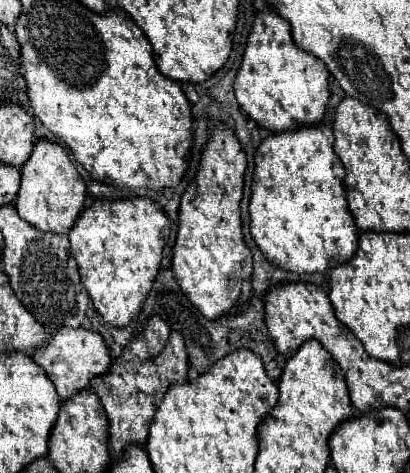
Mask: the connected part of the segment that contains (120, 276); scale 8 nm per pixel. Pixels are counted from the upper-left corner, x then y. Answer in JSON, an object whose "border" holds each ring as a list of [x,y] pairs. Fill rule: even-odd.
{"border":[[[146,197],[126,201],[100,201],[84,209],[70,231],[70,253],[74,255],[82,285],[88,291],[92,305],[112,327],[128,327],[142,311],[142,305],[158,275],[164,237],[162,231],[170,225],[166,213]]]}

